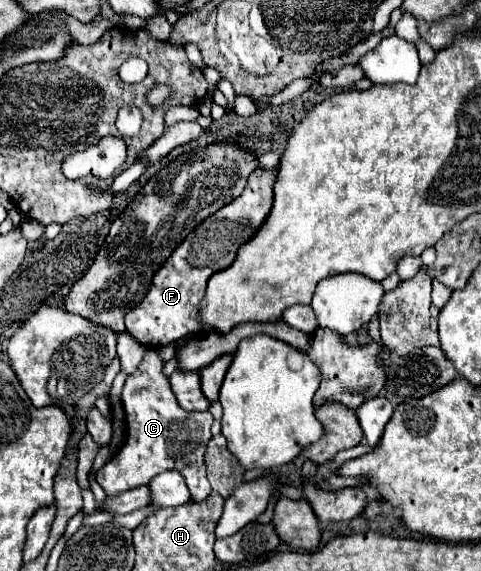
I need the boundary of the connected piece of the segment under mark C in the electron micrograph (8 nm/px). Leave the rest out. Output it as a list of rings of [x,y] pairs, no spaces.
[[[148,349],[138,369],[126,377],[122,405],[126,411],[128,437],[122,449],[98,471],[96,479],[108,495],[118,495],[122,491],[148,485],[150,479],[162,471],[178,471],[190,489],[192,501],[200,503],[212,491],[206,479],[204,451],[212,437],[210,425],[214,419],[210,411],[184,411],[174,399],[162,367],[164,361],[158,349]]]

